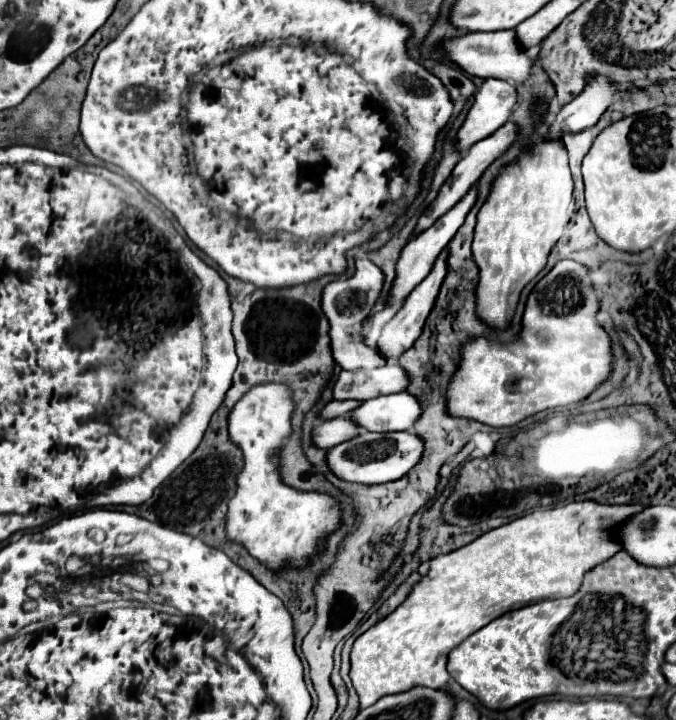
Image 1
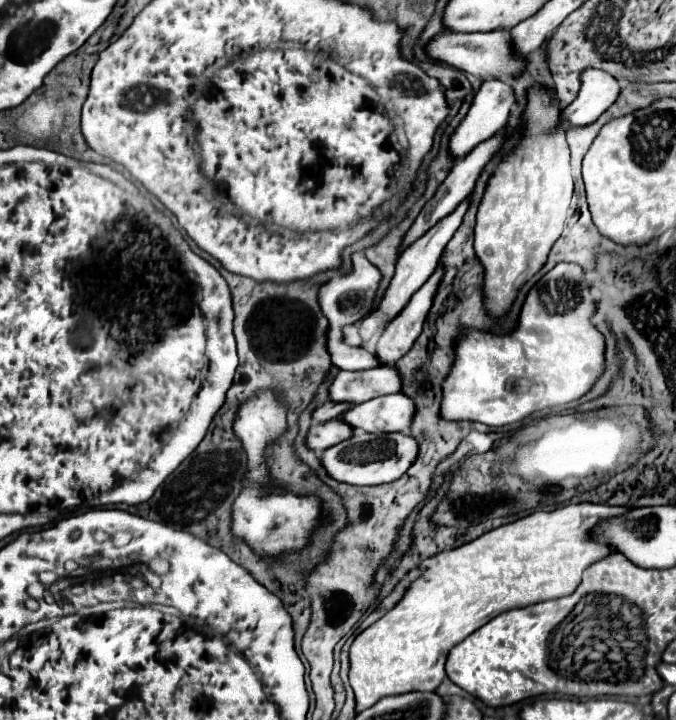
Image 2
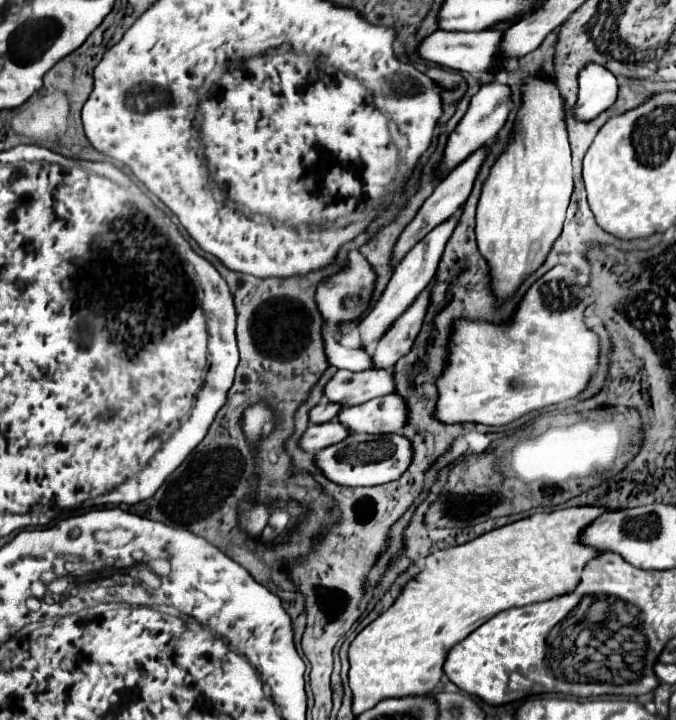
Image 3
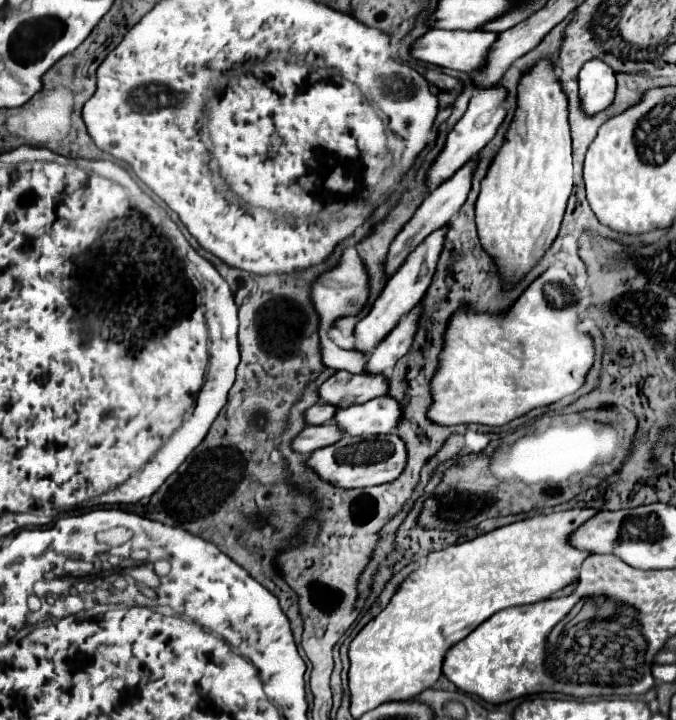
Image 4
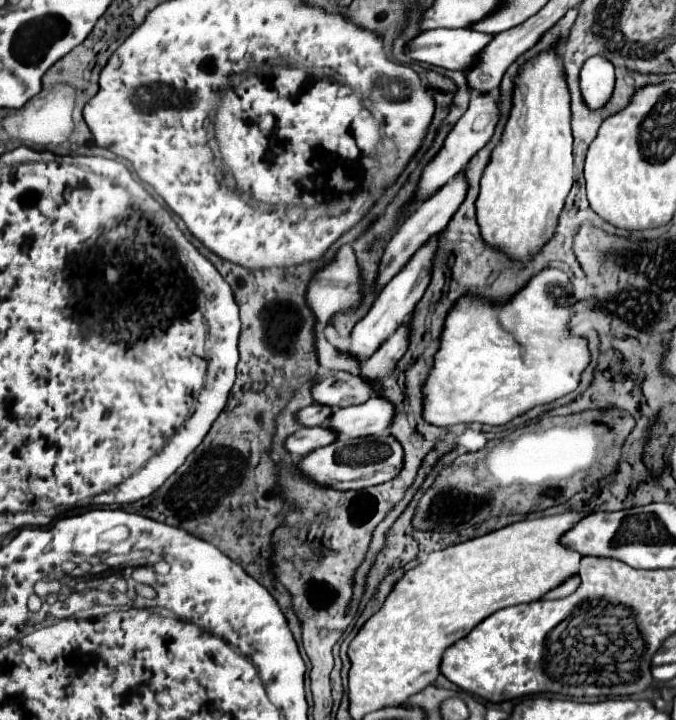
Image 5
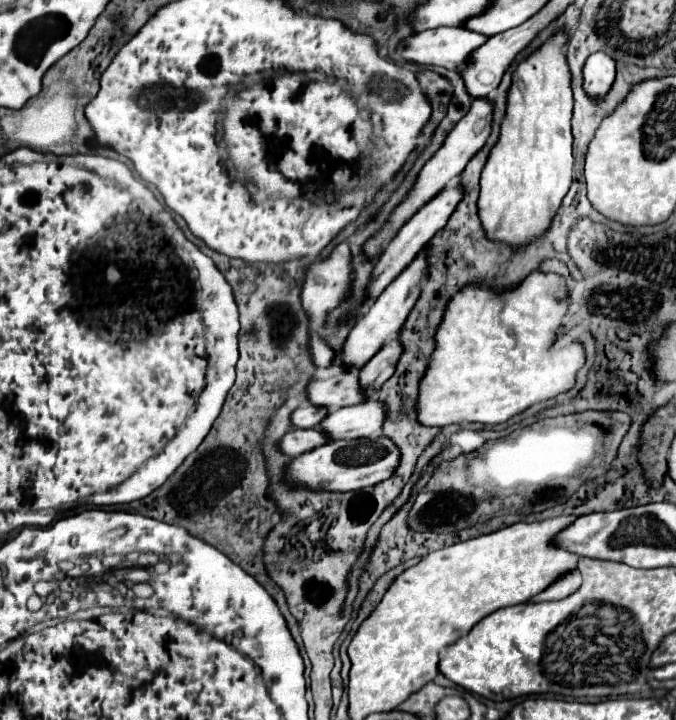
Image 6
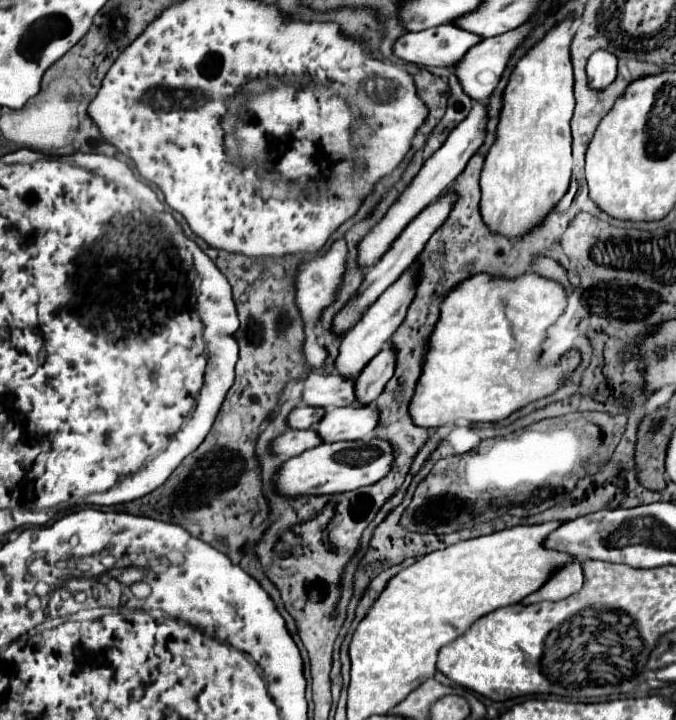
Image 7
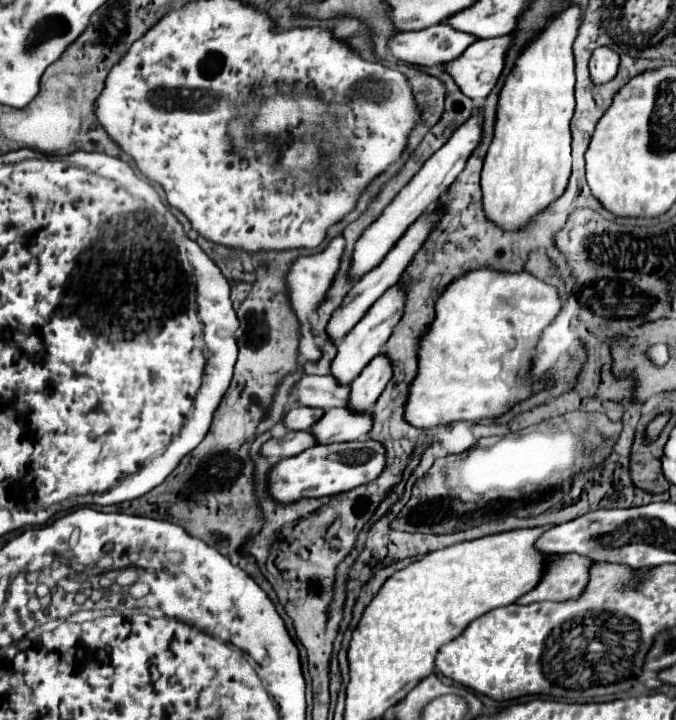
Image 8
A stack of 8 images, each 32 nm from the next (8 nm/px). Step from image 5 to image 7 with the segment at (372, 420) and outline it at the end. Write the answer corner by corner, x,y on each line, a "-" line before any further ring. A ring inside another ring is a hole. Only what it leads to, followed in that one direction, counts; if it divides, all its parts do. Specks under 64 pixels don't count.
374,404
348,406
328,410
318,422
316,432
324,442
370,440
376,436
376,424
380,424
380,412
376,412

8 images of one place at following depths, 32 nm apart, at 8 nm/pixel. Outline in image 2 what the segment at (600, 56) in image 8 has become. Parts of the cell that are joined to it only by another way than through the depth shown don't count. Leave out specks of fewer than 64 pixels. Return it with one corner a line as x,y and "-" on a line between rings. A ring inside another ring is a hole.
596,68
586,70
586,72
582,74
582,88
580,88
578,98
576,98
570,106
566,106
566,108
560,112
560,118
558,118
560,126
564,126
564,128
566,128
566,126
582,128
584,124
594,124
594,122
600,118
600,114
602,114
604,110
608,110
608,108
616,102
618,92
620,92
620,84
618,84
610,74
606,74
606,72
602,72
602,70
596,70

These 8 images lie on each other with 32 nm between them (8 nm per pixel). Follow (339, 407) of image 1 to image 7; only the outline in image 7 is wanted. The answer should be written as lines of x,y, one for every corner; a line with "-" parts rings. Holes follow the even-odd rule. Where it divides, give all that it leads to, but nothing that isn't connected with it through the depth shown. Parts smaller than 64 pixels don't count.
298,406
290,412
288,424
290,428
296,428
296,430
308,430
308,428
314,428
320,422
320,418
324,418
324,414
326,414
324,408

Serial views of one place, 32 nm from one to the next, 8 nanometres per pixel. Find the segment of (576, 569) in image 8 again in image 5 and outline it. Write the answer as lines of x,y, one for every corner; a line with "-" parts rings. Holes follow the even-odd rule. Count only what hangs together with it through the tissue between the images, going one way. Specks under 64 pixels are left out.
574,576
572,580
564,582
564,584
562,584
562,586
558,586
556,590
548,592
548,594
544,596
544,600
554,600
554,598
564,598
564,596
570,596
570,594
578,588
578,584
580,584
580,578
578,578
578,576

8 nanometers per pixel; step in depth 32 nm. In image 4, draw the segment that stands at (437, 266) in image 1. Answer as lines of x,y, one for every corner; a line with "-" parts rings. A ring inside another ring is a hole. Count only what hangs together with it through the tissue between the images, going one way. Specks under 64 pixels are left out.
420,302
406,316
400,318
396,328
368,356
368,372
390,372
400,356
408,352
408,348
412,346
412,336
416,334
416,316
420,316

